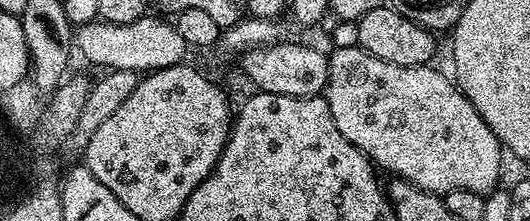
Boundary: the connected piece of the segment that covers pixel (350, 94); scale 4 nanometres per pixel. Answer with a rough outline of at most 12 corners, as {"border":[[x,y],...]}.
{"border":[[361,46],[323,96],[380,170],[492,193],[501,141],[450,76]]}

